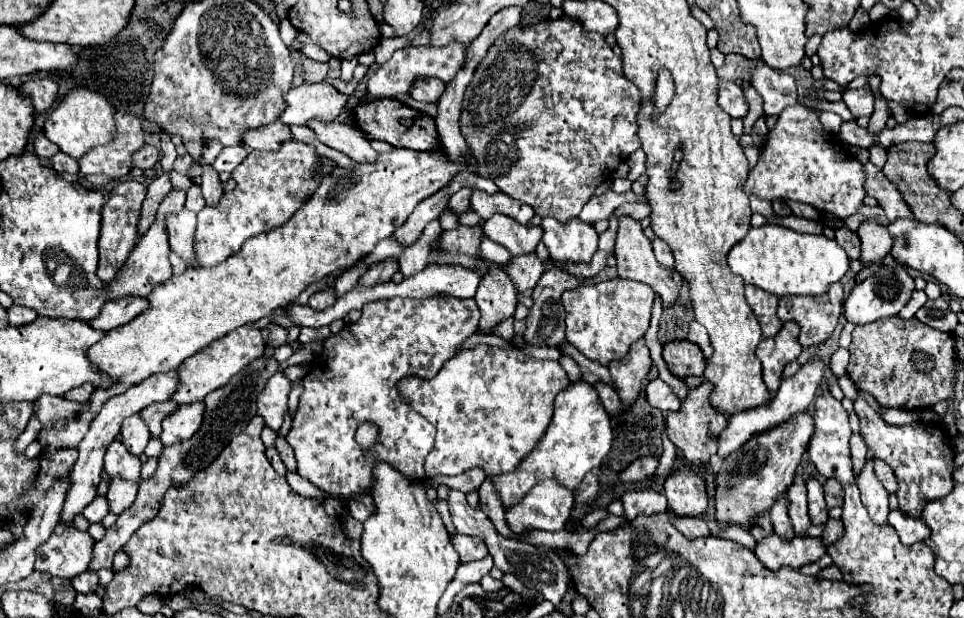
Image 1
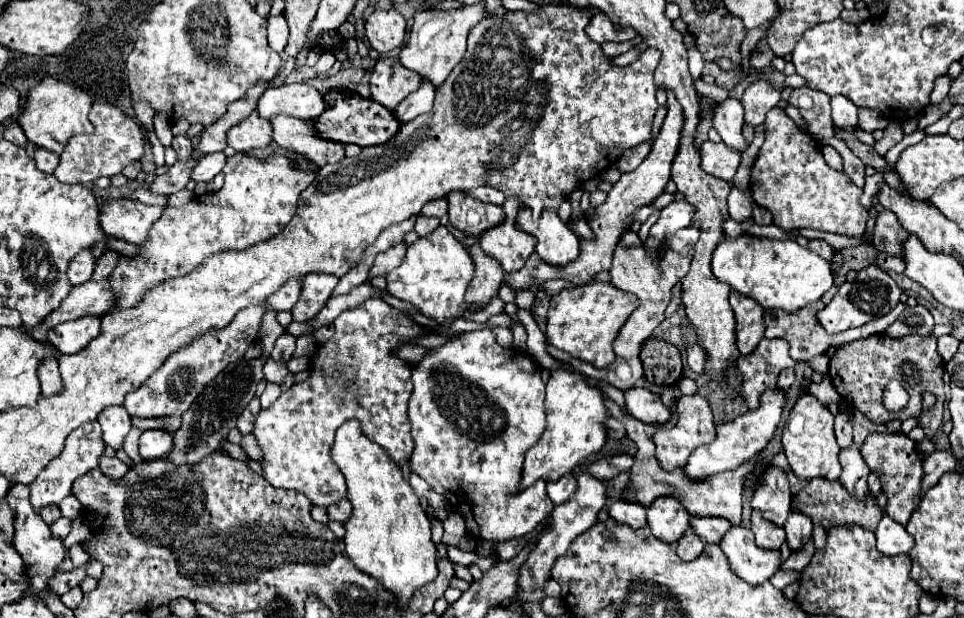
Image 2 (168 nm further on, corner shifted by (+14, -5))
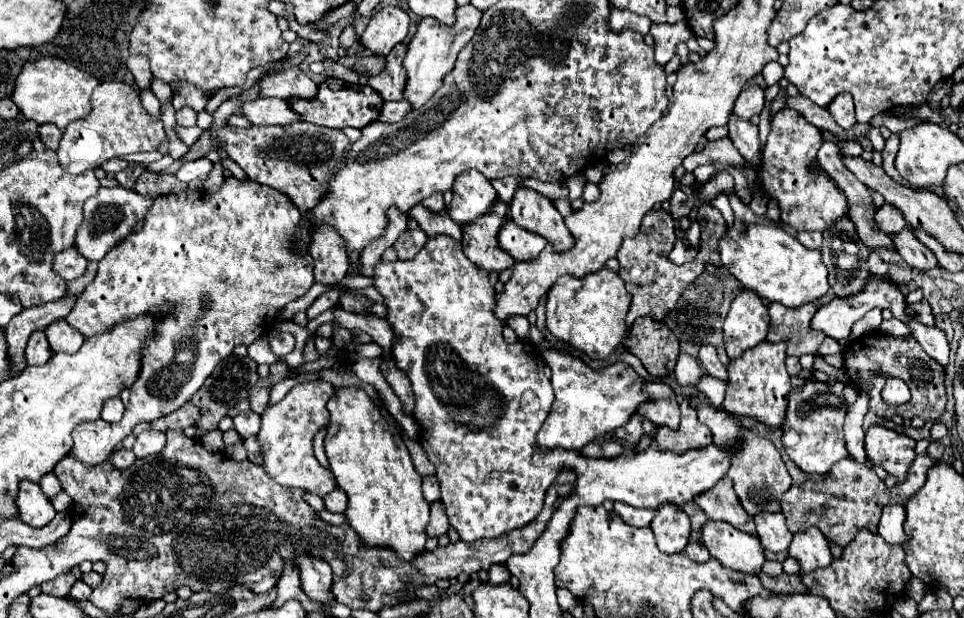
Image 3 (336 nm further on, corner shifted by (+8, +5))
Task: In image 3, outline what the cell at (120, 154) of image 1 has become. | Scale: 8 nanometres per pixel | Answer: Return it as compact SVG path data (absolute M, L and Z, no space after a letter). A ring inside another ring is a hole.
M110 81L110 83L100 83L94 89L90 115L84 119L72 121L66 127L56 153L64 171L76 175L88 169L96 169L104 161L114 157L122 157L122 155L138 153L138 151L154 151L160 147L164 139L166 135L162 129L162 121L146 113L138 93L126 83Z

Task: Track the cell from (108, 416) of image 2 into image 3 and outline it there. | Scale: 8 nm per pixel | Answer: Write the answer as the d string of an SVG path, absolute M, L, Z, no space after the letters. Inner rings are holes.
M112 397L104 403L104 407L102 407L102 419L104 421L116 423L122 419L122 415L124 415L124 405L122 405L120 397Z

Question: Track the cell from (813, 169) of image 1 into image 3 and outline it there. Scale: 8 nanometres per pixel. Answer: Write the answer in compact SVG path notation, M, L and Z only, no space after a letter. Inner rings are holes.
M782 109L774 115L772 119L772 131L768 135L768 143L762 151L762 165L758 169L758 181L762 191L766 191L766 195L770 199L778 201L778 207L782 211L780 219L794 227L796 231L828 231L836 221L840 221L842 217L848 217L848 199L846 195L840 191L840 187L836 185L836 181L824 171L824 169L814 169L816 165L816 153L822 145L822 135L820 129L816 129L812 123L808 123L798 111L794 109Z

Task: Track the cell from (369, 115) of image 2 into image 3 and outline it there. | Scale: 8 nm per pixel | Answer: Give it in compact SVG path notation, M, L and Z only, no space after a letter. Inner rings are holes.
M328 79L320 83L320 93L316 101L290 101L290 105L304 117L304 121L320 125L320 127L332 127L332 129L344 129L344 127L354 127L354 129L364 129L366 125L374 123L382 111L384 99L374 93L368 85L350 85L350 83L340 83L334 89L334 81Z

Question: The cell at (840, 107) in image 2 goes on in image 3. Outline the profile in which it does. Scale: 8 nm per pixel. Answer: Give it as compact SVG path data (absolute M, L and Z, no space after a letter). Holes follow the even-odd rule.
M840 93L830 105L828 105L832 117L836 119L836 123L844 129L852 129L852 125L856 123L854 117L854 101L850 93Z

